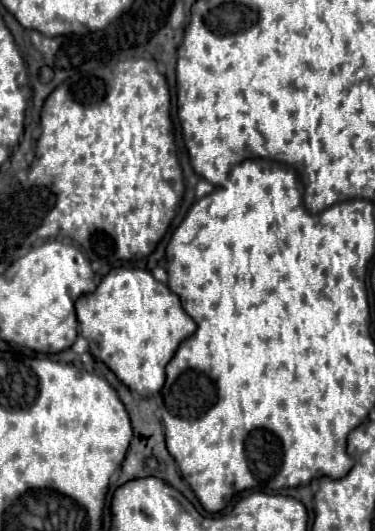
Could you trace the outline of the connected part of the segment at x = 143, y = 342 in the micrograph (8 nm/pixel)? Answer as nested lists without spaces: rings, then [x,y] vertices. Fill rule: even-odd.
[[[111,269],[101,285],[75,303],[81,335],[99,351],[101,361],[135,393],[155,395],[165,383],[165,365],[177,347],[193,335],[195,321],[183,311],[179,297],[143,269]]]

